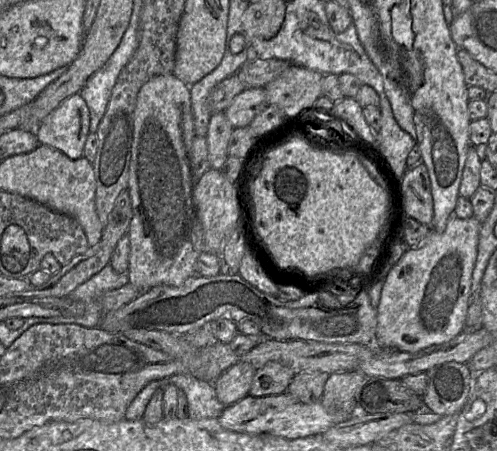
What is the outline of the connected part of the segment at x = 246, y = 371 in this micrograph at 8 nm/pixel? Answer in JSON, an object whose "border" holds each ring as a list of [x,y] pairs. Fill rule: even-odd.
{"border":[[[238,362],[224,371],[213,385],[218,400],[230,406],[248,396],[256,369],[249,363]]]}

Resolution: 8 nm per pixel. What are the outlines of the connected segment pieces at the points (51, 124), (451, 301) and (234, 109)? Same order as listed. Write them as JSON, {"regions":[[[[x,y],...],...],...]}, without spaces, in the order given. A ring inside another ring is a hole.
{"regions":[[[[75,93],[51,111],[34,132],[40,144],[56,148],[71,159],[78,159],[84,156],[89,127],[88,106],[80,93]]],[[[450,217],[443,233],[431,231],[417,246],[410,247],[388,271],[377,308],[375,344],[384,350],[417,353],[453,340],[465,330],[470,303],[472,273],[477,259],[481,223],[475,217]]],[[[246,88],[238,94],[224,113],[235,128],[247,127],[269,102],[264,88]]]]}

